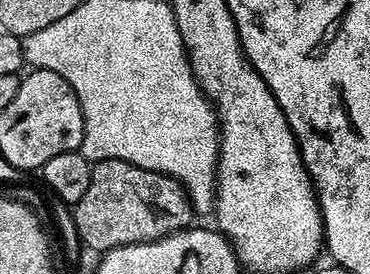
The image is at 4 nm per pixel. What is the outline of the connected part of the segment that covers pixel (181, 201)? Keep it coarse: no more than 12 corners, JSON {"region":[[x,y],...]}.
{"region":[[117,159],[92,163],[71,212],[95,253],[194,219],[182,183]]}

